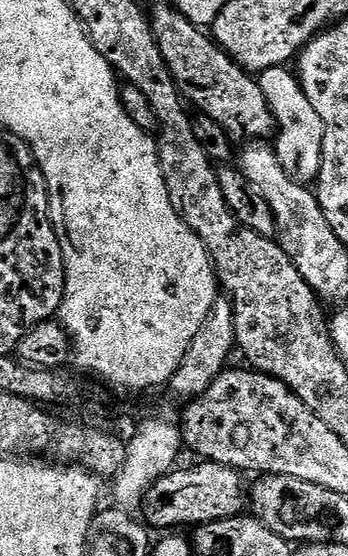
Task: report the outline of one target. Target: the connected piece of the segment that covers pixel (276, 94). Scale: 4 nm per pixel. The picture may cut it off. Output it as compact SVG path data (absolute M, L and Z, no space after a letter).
M287 66L266 69L259 72L258 82L276 118L274 150L278 161L282 161L282 169L286 169L296 183L312 185L320 175L324 126L322 117L318 117L314 105L310 105L310 97L306 97L299 78L288 70Z

